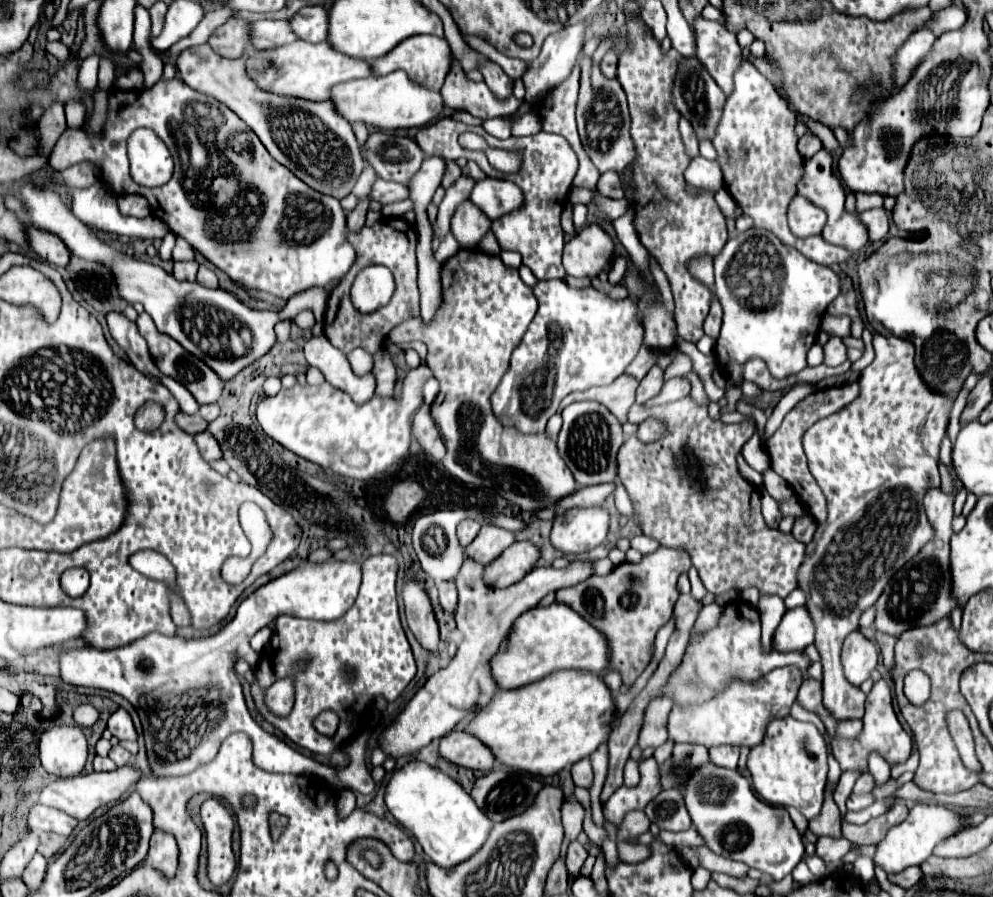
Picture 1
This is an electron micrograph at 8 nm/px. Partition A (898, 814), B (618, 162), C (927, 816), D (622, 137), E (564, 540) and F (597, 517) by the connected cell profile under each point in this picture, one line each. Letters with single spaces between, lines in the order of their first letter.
A
B D
C
E F

